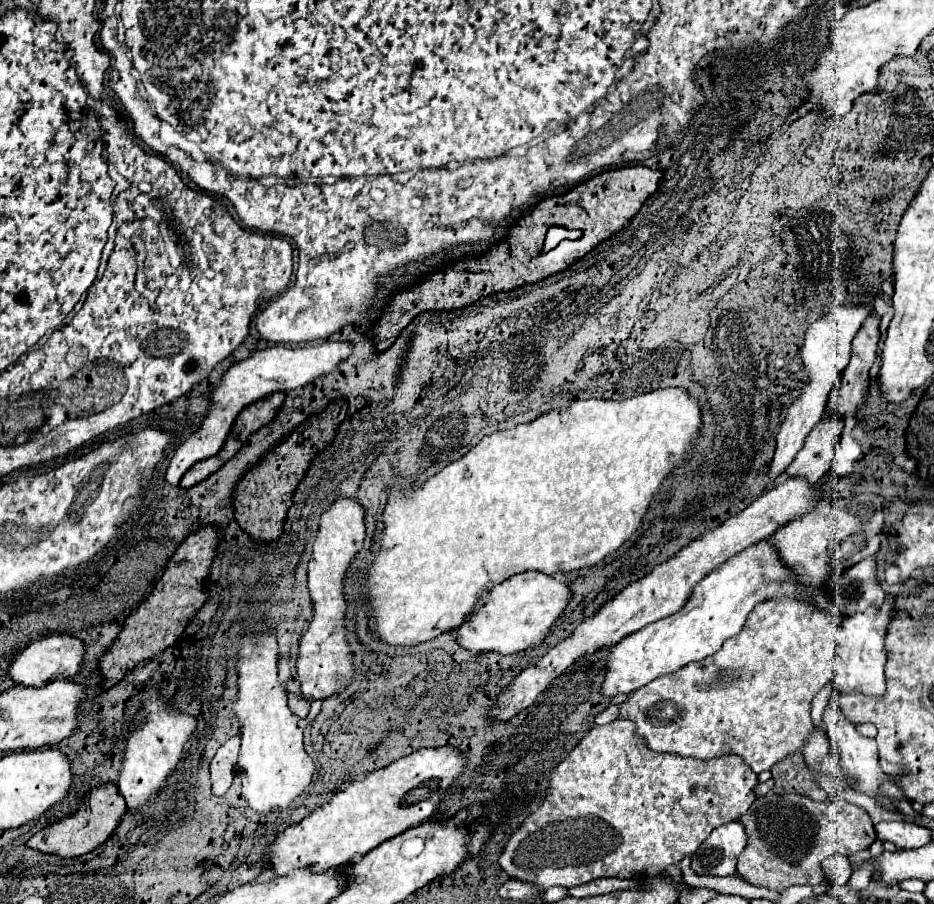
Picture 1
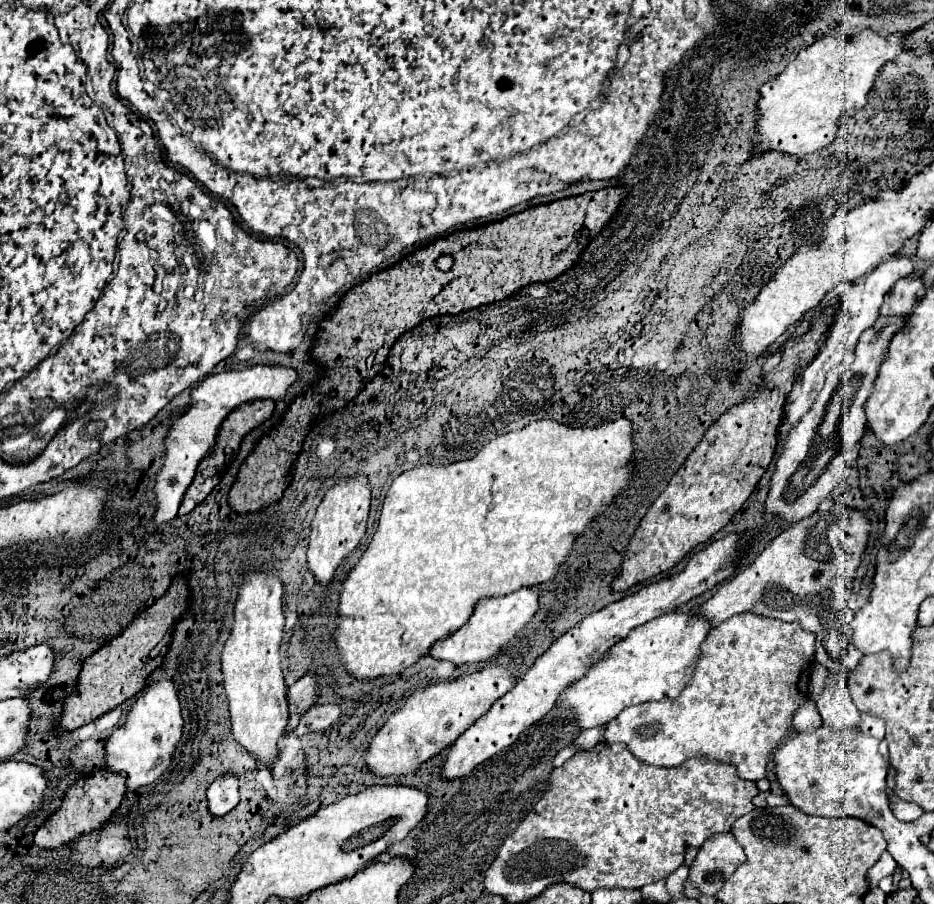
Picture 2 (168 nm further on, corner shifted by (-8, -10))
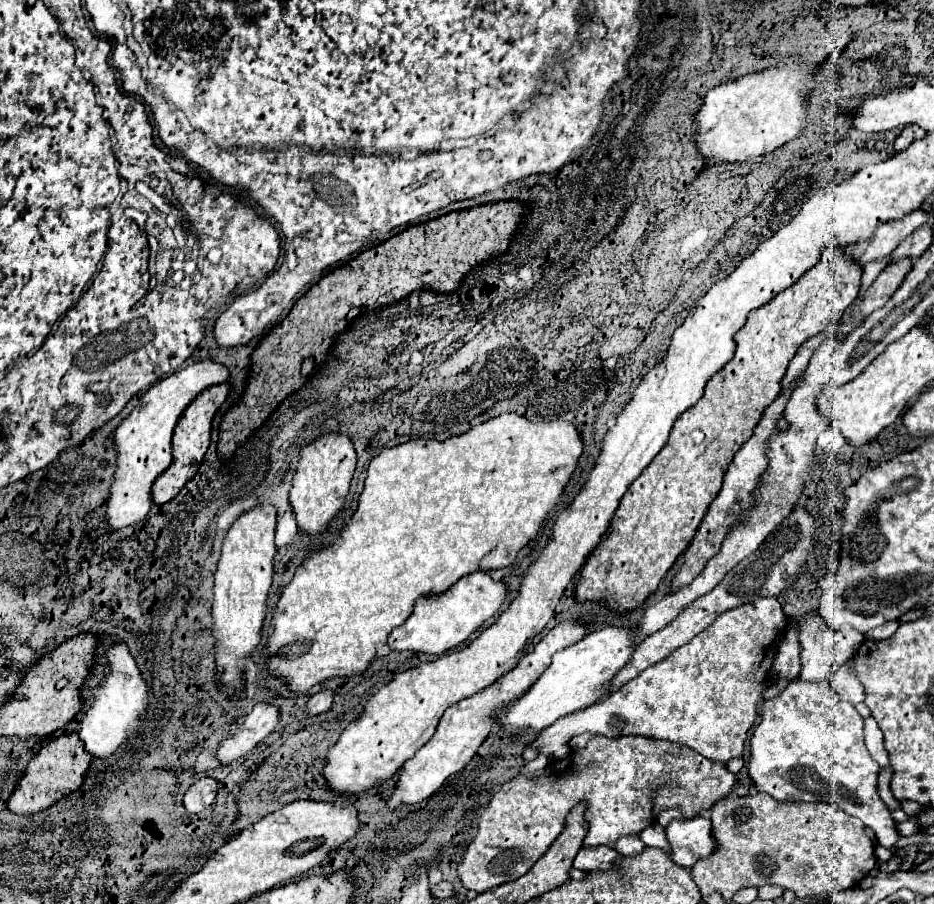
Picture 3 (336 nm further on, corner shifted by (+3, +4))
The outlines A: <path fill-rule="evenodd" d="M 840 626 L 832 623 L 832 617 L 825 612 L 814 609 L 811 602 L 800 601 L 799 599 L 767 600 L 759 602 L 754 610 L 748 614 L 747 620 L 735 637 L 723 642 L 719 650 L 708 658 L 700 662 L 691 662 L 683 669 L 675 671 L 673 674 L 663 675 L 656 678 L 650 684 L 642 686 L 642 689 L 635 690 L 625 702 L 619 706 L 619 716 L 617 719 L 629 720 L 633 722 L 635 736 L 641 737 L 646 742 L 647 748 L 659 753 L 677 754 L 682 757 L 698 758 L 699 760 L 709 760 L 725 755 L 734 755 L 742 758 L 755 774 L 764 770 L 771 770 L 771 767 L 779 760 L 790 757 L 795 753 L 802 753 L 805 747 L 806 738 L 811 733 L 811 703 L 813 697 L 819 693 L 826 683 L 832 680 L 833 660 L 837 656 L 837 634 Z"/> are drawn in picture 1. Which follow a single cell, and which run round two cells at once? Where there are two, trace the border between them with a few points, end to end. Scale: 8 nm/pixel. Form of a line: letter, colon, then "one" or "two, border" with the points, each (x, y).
A: one

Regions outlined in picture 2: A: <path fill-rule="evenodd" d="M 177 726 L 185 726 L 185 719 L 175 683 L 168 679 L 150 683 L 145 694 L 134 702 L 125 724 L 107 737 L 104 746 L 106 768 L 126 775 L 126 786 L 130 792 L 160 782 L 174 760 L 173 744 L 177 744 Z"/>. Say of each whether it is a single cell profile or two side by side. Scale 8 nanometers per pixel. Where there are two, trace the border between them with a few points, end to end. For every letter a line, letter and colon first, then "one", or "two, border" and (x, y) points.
A: one

